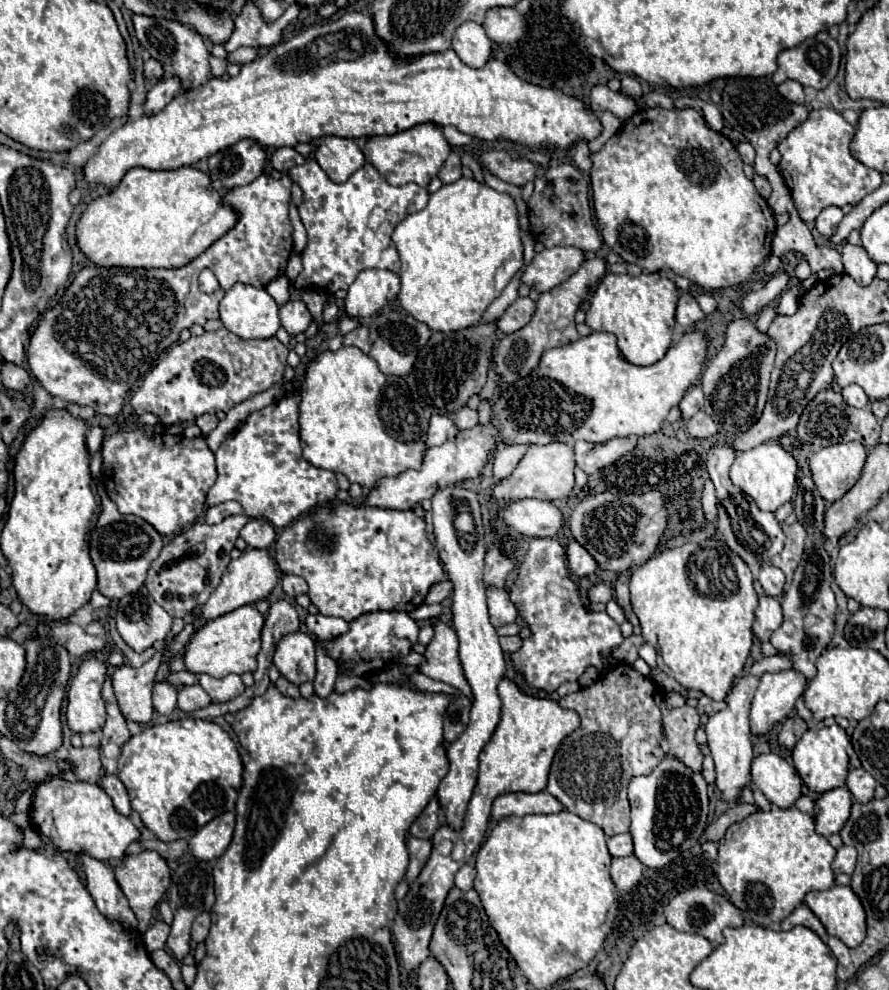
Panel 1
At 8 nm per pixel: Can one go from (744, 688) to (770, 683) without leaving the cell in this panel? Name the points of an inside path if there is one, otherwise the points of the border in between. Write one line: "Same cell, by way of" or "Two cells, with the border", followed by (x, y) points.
Two cells, with the border (754, 740), (750, 732), (749, 713), (760, 678), (767, 673), (793, 669)

